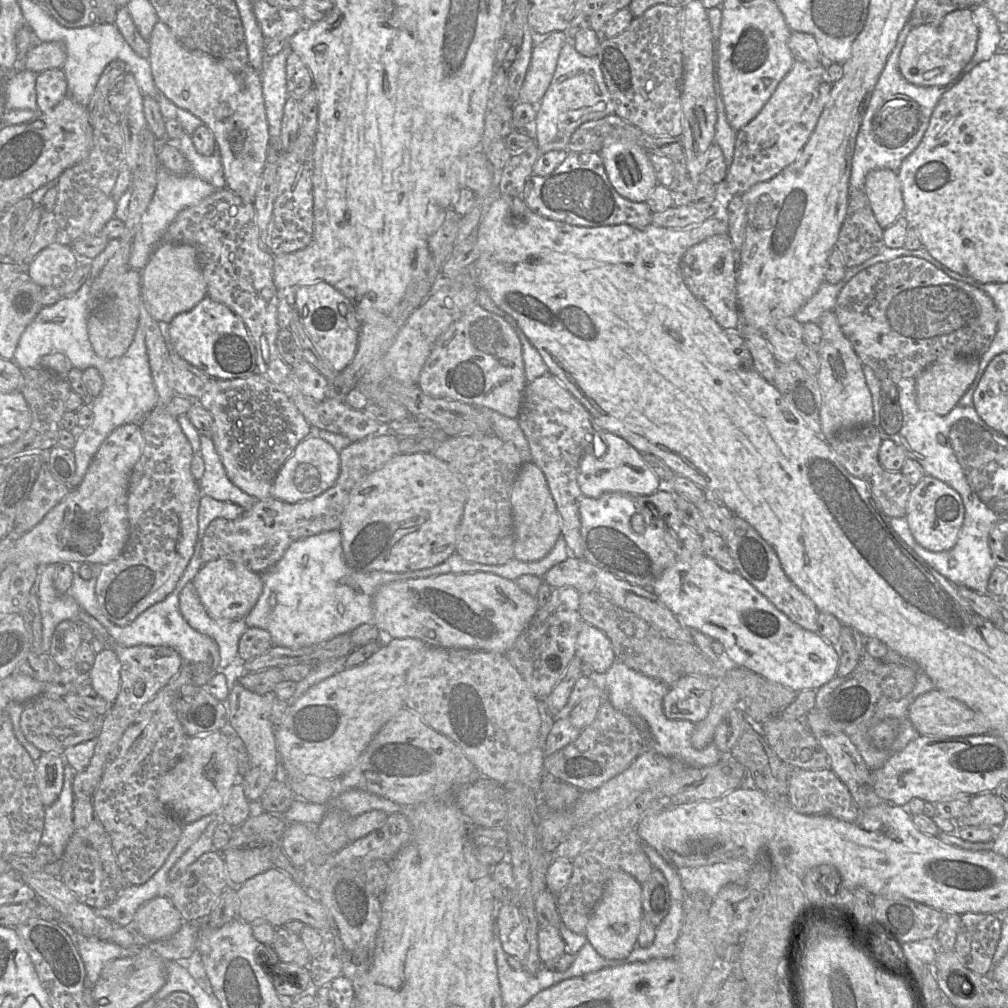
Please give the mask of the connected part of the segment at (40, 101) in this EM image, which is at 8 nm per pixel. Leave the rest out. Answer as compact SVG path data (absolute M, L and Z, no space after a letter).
M50 69L39 73L35 84L38 111L46 113L68 96L68 86L62 69Z

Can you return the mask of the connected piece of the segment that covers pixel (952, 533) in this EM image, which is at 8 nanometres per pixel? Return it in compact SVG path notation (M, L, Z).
M925 474L911 489L906 520L914 539L923 548L932 552L950 550L957 542L964 521L962 498L946 483Z

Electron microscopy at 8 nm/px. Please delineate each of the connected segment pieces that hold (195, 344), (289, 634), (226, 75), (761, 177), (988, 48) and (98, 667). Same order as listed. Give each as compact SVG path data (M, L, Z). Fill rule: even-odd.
M209 296L204 297L192 309L177 314L165 326L165 334L171 349L211 378L223 380L247 378L256 373L256 350L246 325L229 307Z
M331 530L295 541L273 567L262 573L262 593L244 619L248 628L257 627L268 631L274 646L298 649L325 643L339 635L351 633L363 624L371 623L374 618L373 598L383 584L448 573L484 572L513 581L523 575L542 578L570 555L567 544L560 535L551 551L534 562L522 562L513 558L499 566L484 565L468 562L454 553L434 567L413 572L356 572L344 560L340 530Z
M158 21L153 27L148 45L150 52L148 61L158 91L176 106L200 118L203 124L211 130L224 169L226 187L240 196L244 201L254 203L255 194L270 148L269 127L262 93L260 71L256 71L248 62L245 70L239 76L234 76L234 74L210 55L202 51L189 50L183 47L171 29L161 21Z
M823 58L821 63L795 60L758 115L737 132L734 159L725 178L729 195L741 195L755 184L772 179L798 158L830 97L833 82L827 71L827 63Z
M985 3L973 7L972 15L979 35L976 51L962 70L961 76L970 72L980 62L988 60L997 53L998 43L1004 28L999 24Z
M112 648L96 654L90 672L90 685L105 701L112 704L120 690L120 661Z

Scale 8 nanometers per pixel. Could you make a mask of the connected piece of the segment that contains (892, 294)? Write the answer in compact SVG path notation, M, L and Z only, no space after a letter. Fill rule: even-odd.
M901 256L859 272L840 291L834 312L862 365L869 366L880 382L888 377L895 385L902 378L916 379L938 359L980 358L993 341L999 321L997 308L984 291L949 277L932 263L916 256Z

